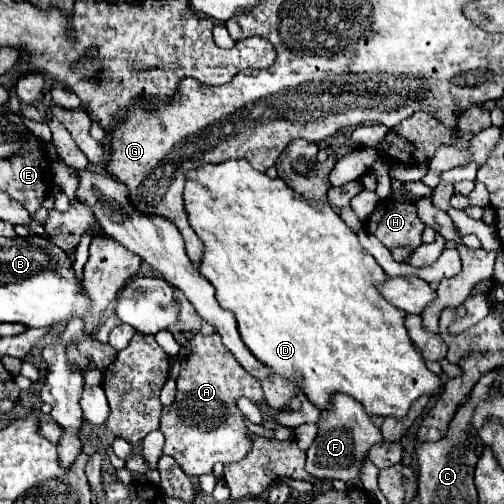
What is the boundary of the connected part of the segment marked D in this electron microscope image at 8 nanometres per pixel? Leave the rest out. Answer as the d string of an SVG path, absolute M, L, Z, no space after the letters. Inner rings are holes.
M229 160L229 162L209 164L209 166L199 166L197 170L189 170L189 178L187 178L187 184L183 190L183 204L185 204L189 224L195 230L195 234L201 238L203 248L205 248L205 254L199 264L199 274L205 276L215 286L219 306L235 314L235 320L237 320L237 326L239 326L245 346L253 352L255 358L259 358L263 364L267 364L275 374L285 376L291 382L295 380L295 374L299 372L301 374L299 382L303 384L303 390L305 390L309 402L313 402L317 408L321 408L321 410L331 408L329 398L335 392L343 392L343 394L353 396L357 402L361 402L369 416L379 414L379 416L405 418L407 410L415 398L419 398L423 394L433 396L439 390L439 386L441 386L439 376L433 374L431 370L427 370L423 356L413 346L413 342L407 334L405 312L395 308L393 304L389 304L375 288L375 282L387 280L387 274L381 270L377 260L359 244L357 234L339 218L337 210L333 210L329 204L305 202L305 198L301 198L297 192L293 192L281 178L269 178L267 174L253 170L247 160Z

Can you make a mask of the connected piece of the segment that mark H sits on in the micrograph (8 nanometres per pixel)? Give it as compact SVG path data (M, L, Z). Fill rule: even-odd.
M395 198L379 200L377 210L369 216L365 226L389 248L397 262L405 262L405 258L421 246L423 222L409 202L397 202Z

